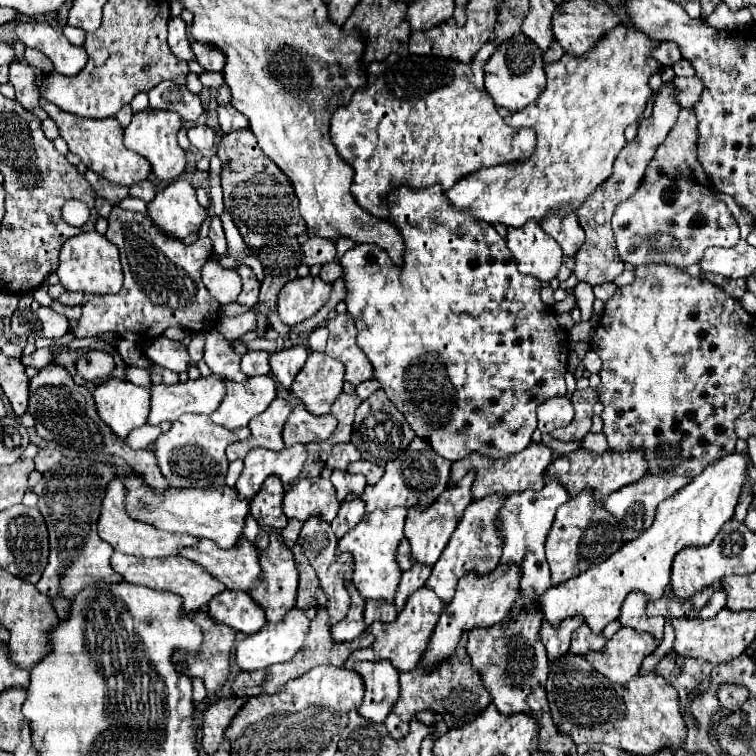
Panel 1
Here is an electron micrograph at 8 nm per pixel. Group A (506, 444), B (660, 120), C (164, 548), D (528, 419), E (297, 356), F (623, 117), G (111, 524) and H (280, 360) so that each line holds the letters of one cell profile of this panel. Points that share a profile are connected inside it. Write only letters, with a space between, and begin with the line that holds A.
A D
B
C G
E H
F

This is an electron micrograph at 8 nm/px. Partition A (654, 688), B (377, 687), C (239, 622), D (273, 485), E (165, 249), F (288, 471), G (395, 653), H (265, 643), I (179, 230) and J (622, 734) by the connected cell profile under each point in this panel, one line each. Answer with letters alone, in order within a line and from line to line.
A J
B
C
D
E
F
G
H
I

